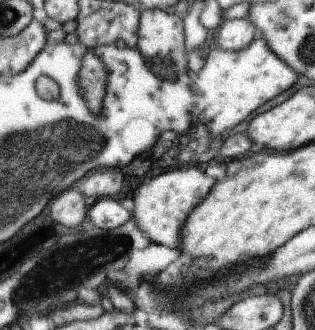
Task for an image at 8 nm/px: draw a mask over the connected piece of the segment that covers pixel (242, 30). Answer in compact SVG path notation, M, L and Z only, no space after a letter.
M248 18L223 20L216 32L218 50L228 52L243 51L257 37L256 29L248 22Z

